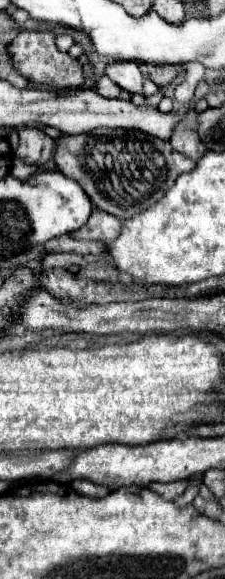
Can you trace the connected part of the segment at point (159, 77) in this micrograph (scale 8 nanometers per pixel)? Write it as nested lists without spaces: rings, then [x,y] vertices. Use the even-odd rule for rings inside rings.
[[[140,64],[140,70],[142,70],[142,74],[144,74],[144,78],[150,78],[156,86],[160,86],[160,88],[164,88],[164,86],[168,86],[174,78],[176,78],[176,74],[180,72],[180,66],[170,66],[170,68],[158,68],[158,66],[154,66],[154,64]]]

